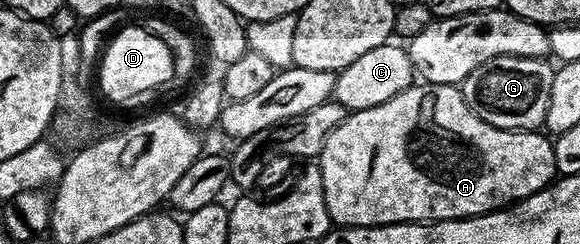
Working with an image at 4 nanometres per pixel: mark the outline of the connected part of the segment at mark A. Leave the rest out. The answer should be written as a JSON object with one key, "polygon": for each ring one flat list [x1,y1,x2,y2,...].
{"polygon":[[413,83,411,88,402,90,402,94,394,94,390,102,382,102,382,106,370,106,370,110,348,112,338,127,326,138,326,146,320,151,318,163,322,182,326,210,330,214,333,225,346,228,380,228,383,224,411,224,413,222,435,222,438,220,465,220,471,216,485,216,487,212,498,212,501,208,512,205,540,192,557,179,556,159,554,158,553,141,540,130,506,130,498,126,490,126,490,122,482,122,474,110,464,101,463,91,455,84]]}

